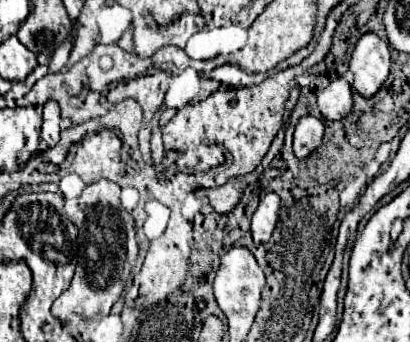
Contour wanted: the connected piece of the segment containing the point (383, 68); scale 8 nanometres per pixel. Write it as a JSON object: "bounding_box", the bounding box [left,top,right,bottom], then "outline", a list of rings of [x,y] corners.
{"bounding_box":[349,34,391,98],"outline":[[[363,34],[349,62],[349,70],[355,76],[353,90],[363,98],[371,98],[387,80],[389,66],[391,54],[387,42],[375,34]]]}

